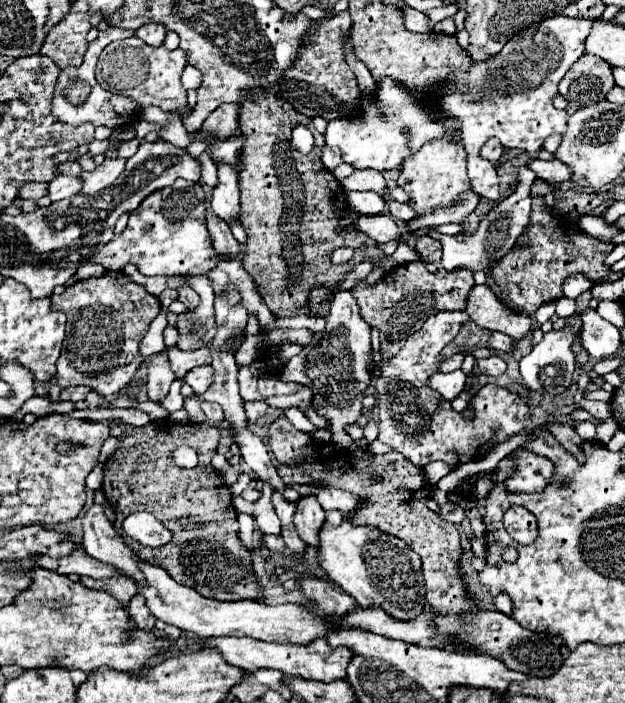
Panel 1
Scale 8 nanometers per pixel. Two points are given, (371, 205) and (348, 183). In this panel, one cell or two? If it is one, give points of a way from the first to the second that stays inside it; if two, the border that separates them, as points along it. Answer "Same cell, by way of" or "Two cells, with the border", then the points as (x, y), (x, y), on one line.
Two cells, with the border (346, 192), (352, 190), (376, 191), (380, 196), (385, 197)

